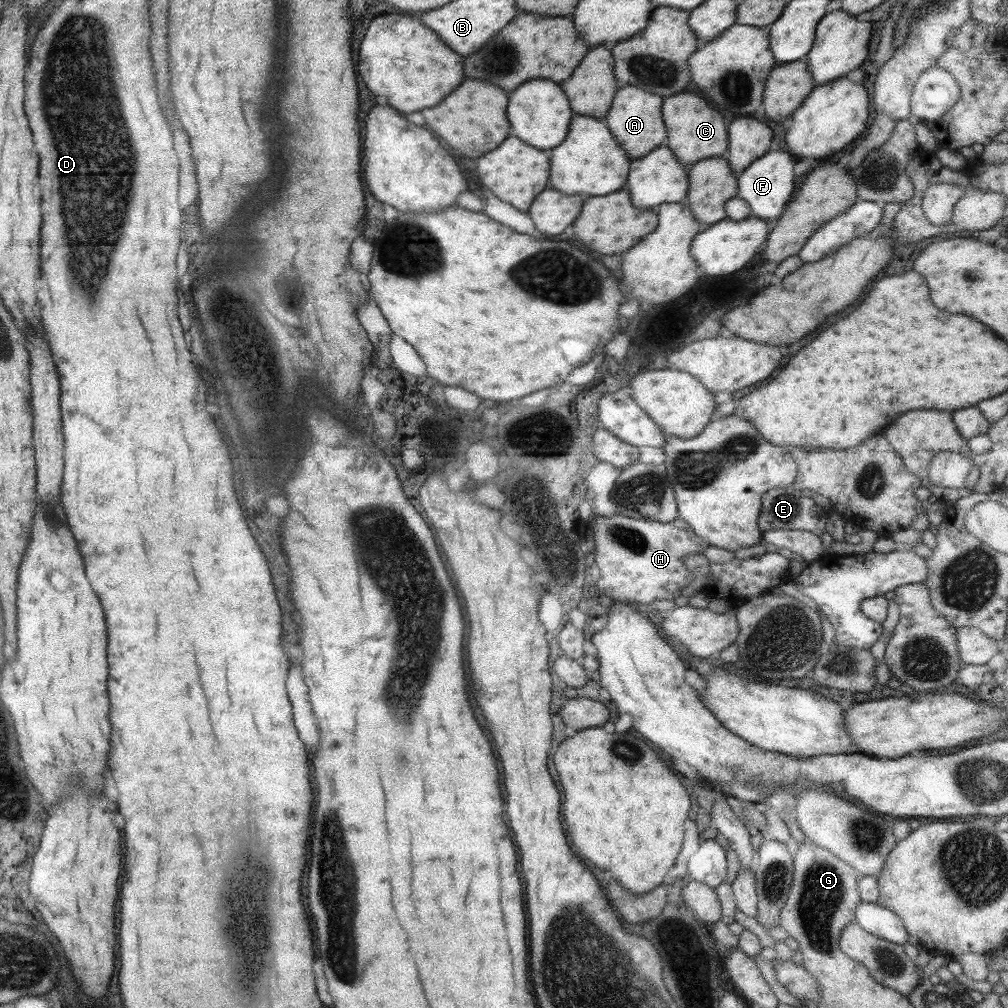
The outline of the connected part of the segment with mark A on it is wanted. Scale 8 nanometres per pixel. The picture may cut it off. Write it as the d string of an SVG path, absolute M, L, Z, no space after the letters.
M624 86L618 90L614 104L606 116L608 118L606 122L632 160L642 158L646 156L646 152L654 150L656 146L666 144L668 133L662 120L662 100L665 98L650 92L642 92L642 88L634 88L634 86Z

